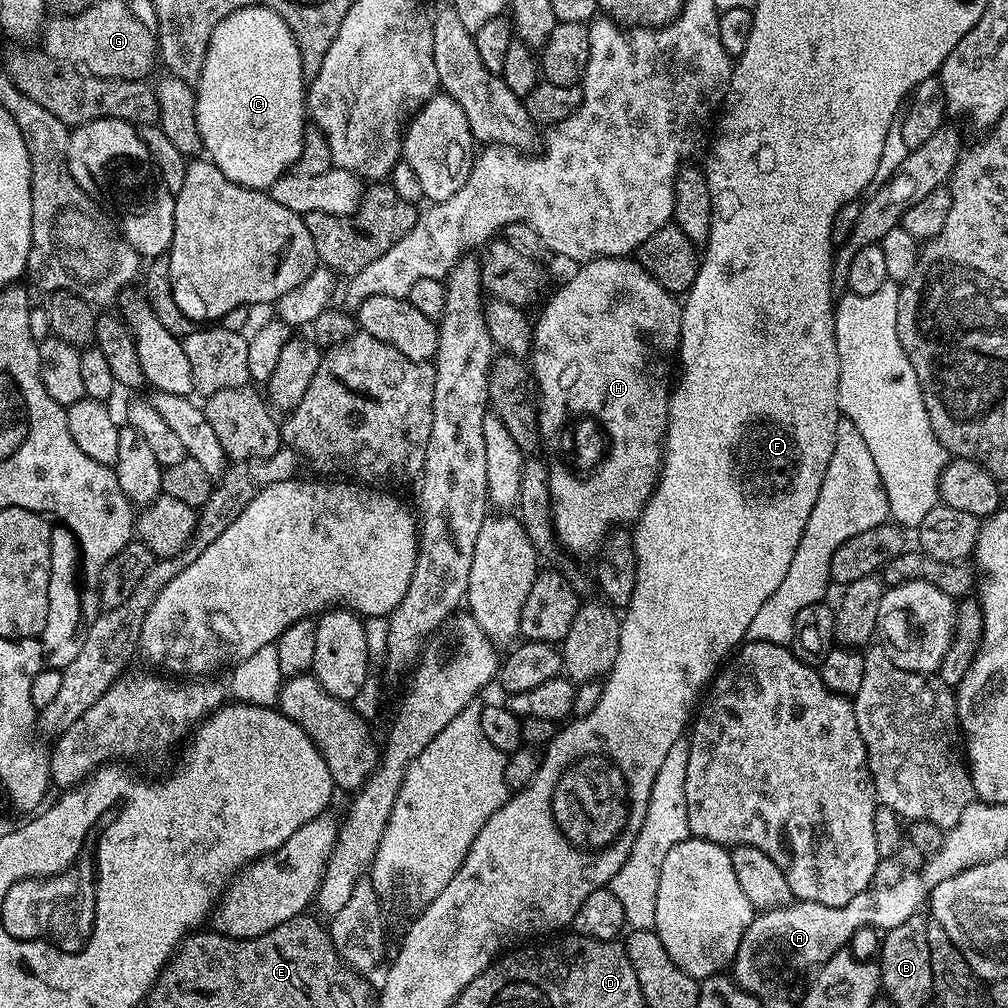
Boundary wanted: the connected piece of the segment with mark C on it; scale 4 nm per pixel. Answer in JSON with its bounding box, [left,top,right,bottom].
[195,8,306,189]

